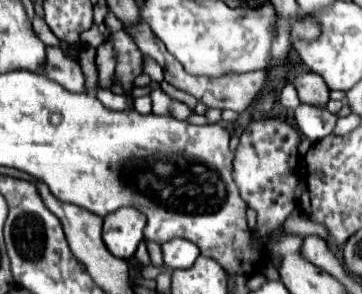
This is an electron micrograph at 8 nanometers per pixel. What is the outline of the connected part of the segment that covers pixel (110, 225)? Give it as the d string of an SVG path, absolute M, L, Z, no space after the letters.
M120 208L104 218L102 240L114 256L128 260L134 256L140 240L144 238L144 226L146 218L140 212L134 208Z

